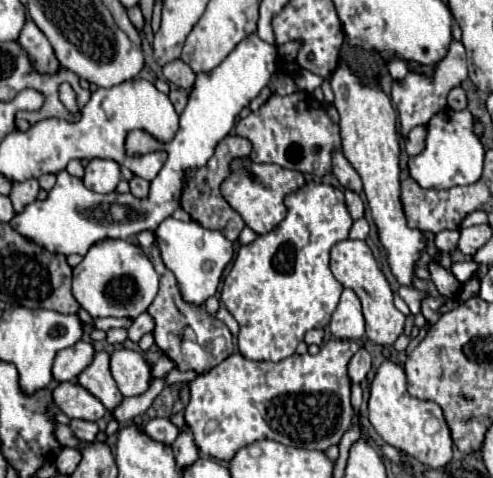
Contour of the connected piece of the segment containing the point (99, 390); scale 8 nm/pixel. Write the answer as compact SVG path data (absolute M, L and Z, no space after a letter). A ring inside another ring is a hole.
M98 352L92 364L78 376L78 384L94 394L108 410L114 410L124 396L120 394L112 374L110 374L110 354Z

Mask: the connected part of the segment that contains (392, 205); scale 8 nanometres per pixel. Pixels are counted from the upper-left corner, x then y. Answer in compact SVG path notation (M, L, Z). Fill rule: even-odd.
M340 64L330 78L334 90L334 104L340 114L342 152L360 174L364 194L372 210L372 220L378 228L378 238L386 250L386 260L400 286L414 280L416 264L426 248L424 232L410 228L406 222L404 206L400 202L400 142L396 130L396 110L390 98L378 88L378 82L368 86L360 84L358 76L346 64Z

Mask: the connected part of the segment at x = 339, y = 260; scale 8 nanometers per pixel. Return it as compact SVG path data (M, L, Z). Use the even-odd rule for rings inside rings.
M350 238L336 242L330 252L330 270L344 288L352 288L360 298L362 314L366 318L366 338L382 346L392 346L396 338L404 332L406 316L400 310L396 310L392 302L392 288L382 270L378 268L368 244L364 240L350 240Z

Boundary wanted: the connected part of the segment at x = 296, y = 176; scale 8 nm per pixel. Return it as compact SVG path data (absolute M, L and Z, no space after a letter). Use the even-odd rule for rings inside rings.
M234 158L230 162L230 174L222 182L220 192L224 200L242 216L248 228L252 228L256 234L266 234L284 220L286 194L298 190L300 186L304 186L304 176L298 170L286 170L276 164L256 164L250 158Z

